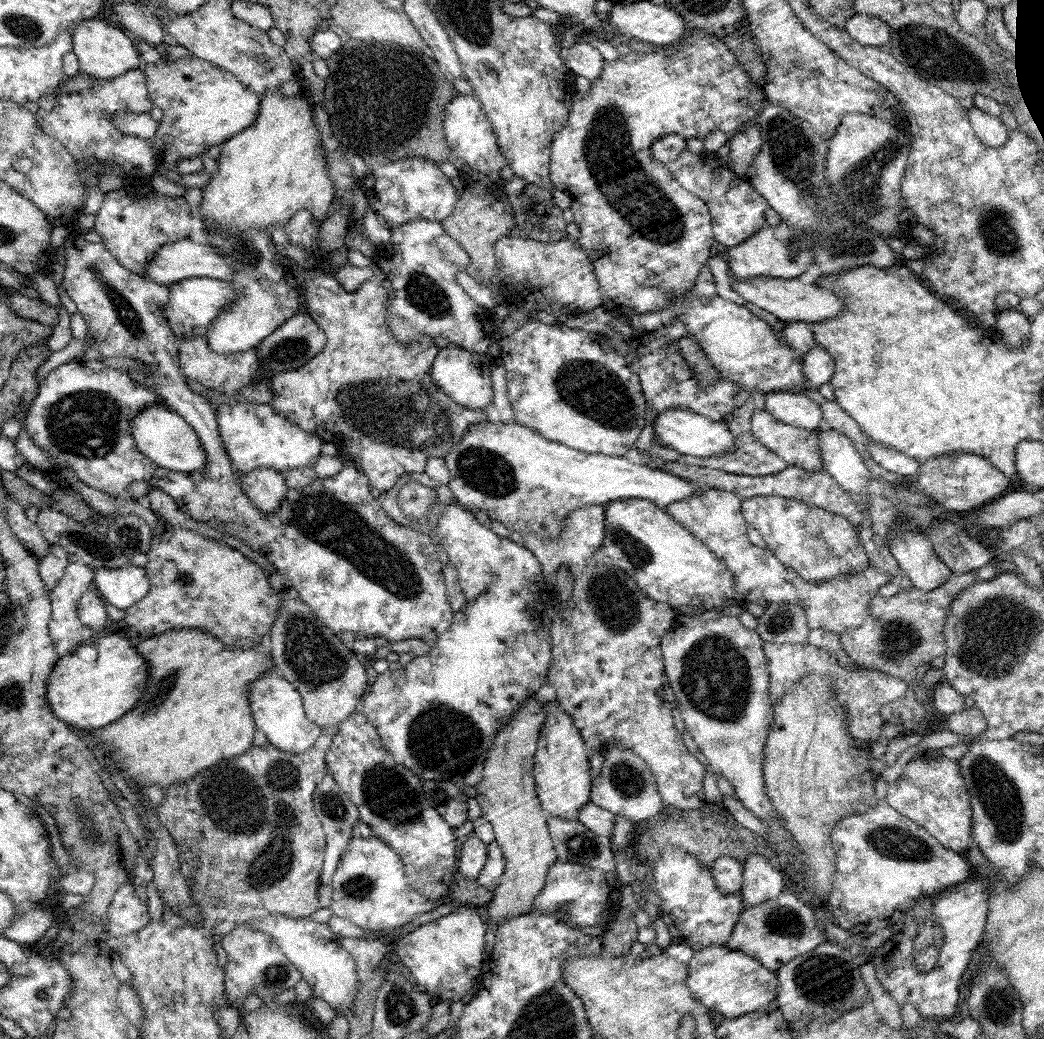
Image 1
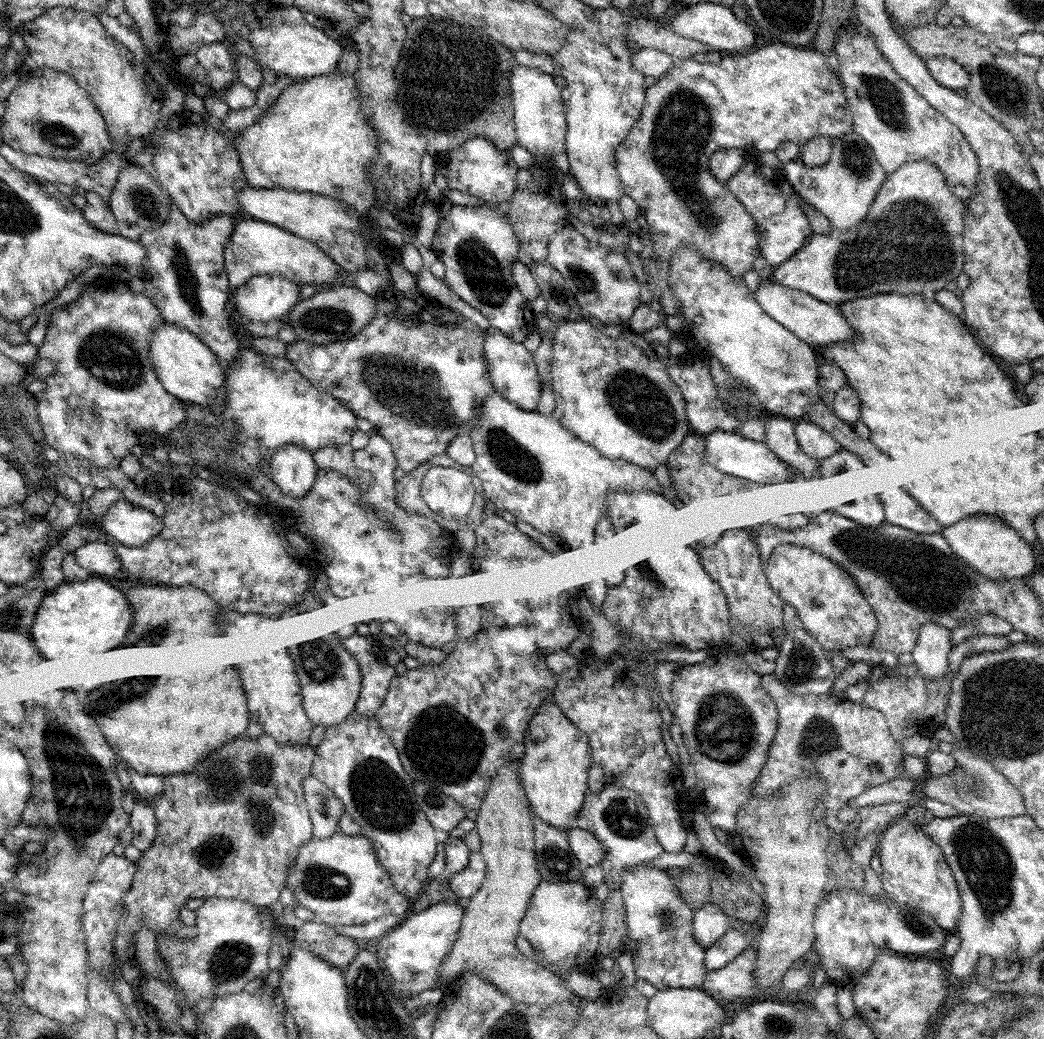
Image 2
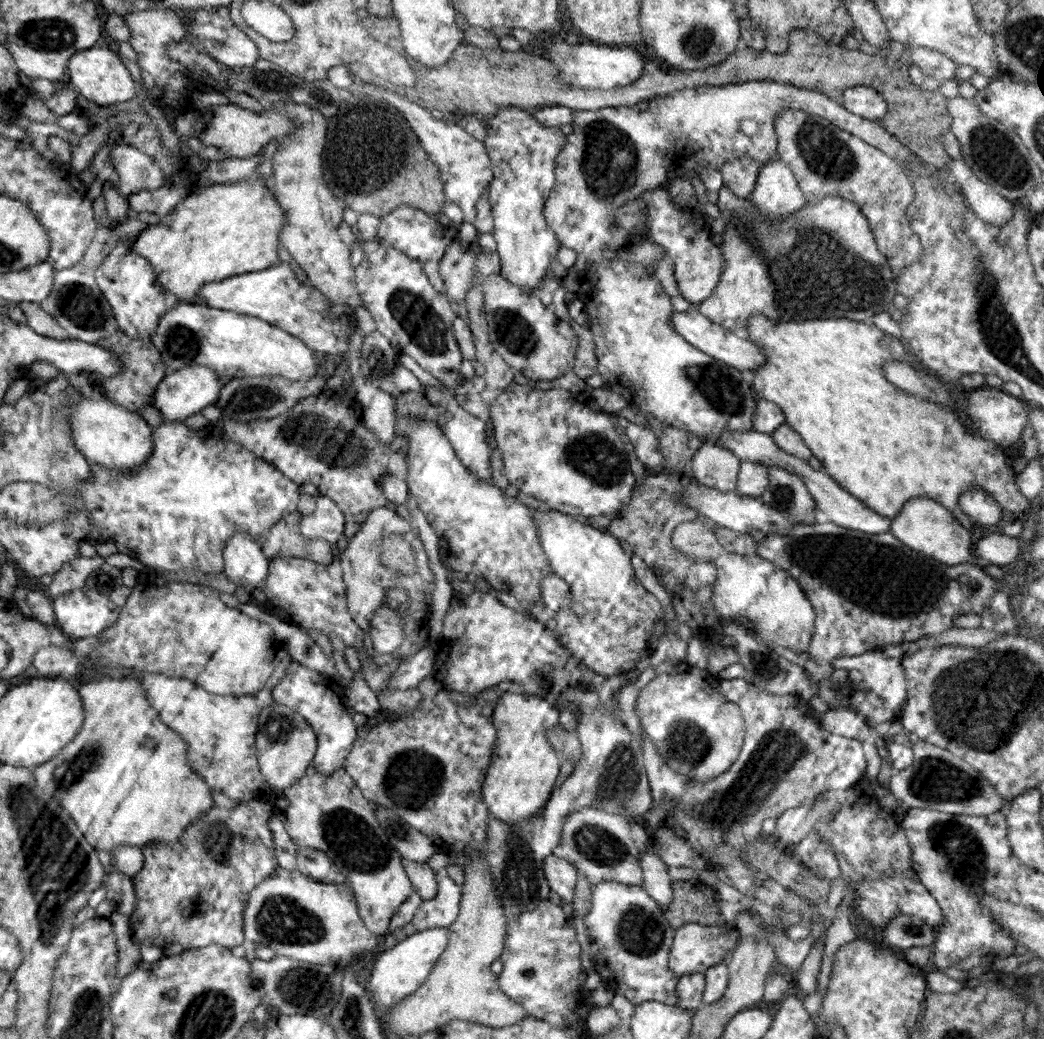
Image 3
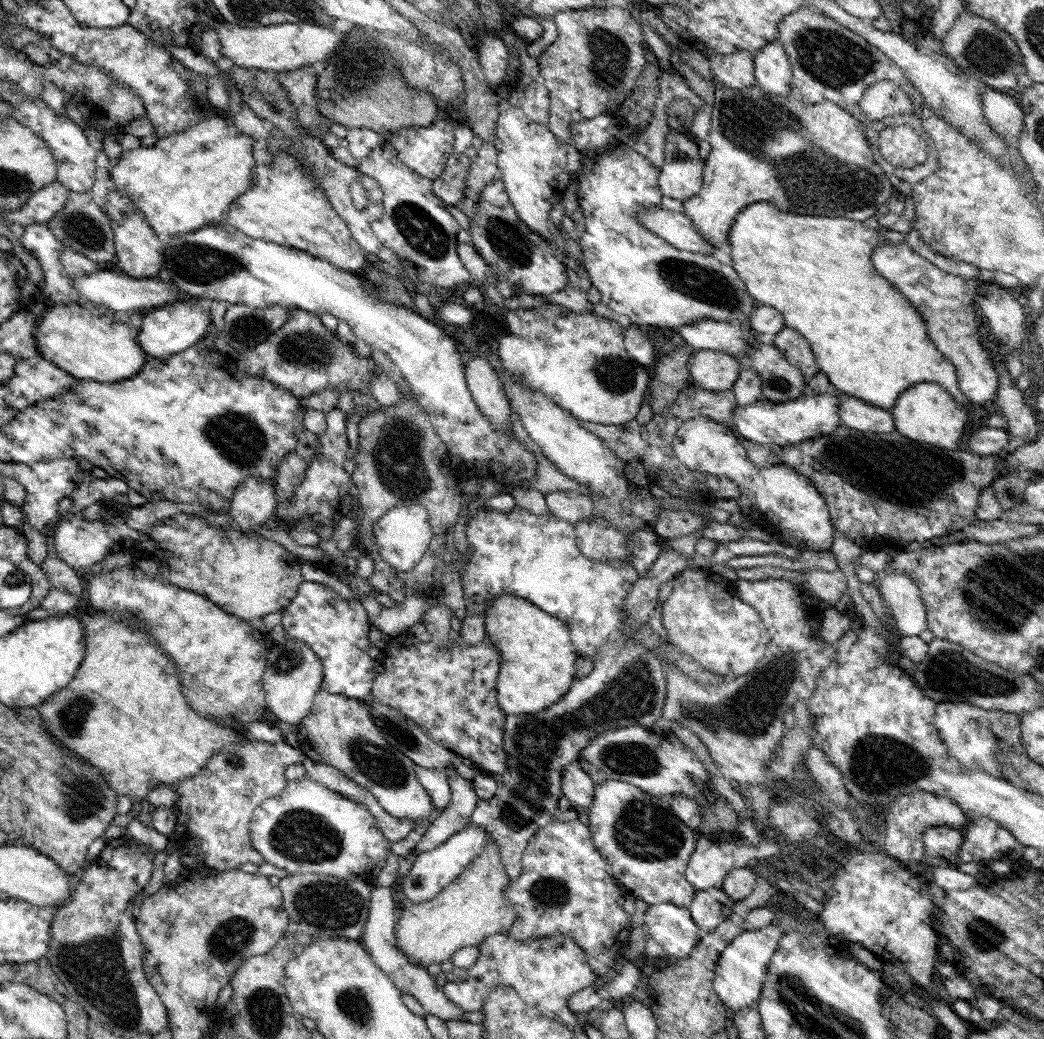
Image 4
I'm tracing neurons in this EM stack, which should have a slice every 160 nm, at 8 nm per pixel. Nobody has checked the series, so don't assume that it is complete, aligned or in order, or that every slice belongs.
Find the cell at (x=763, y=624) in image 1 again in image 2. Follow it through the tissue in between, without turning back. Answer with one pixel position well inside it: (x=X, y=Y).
(x=802, y=665)

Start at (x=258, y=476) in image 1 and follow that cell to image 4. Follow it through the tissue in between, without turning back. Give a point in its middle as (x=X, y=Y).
(x=254, y=501)

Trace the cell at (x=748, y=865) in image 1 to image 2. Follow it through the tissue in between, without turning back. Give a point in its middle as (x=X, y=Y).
(x=727, y=950)

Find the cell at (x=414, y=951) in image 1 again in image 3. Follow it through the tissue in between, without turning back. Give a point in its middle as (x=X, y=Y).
(x=398, y=973)

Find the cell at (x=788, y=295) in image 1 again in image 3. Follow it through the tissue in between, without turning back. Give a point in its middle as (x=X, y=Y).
(x=713, y=340)

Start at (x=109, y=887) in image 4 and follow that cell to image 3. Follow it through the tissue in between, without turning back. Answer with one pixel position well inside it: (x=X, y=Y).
(x=80, y=1019)

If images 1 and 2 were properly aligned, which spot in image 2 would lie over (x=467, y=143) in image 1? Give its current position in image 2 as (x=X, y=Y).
(x=537, y=130)

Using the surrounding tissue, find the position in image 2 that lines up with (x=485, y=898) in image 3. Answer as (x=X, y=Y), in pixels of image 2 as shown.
(x=511, y=867)

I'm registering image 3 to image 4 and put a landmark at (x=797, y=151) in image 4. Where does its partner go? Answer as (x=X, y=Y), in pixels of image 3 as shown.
(x=797, y=249)

